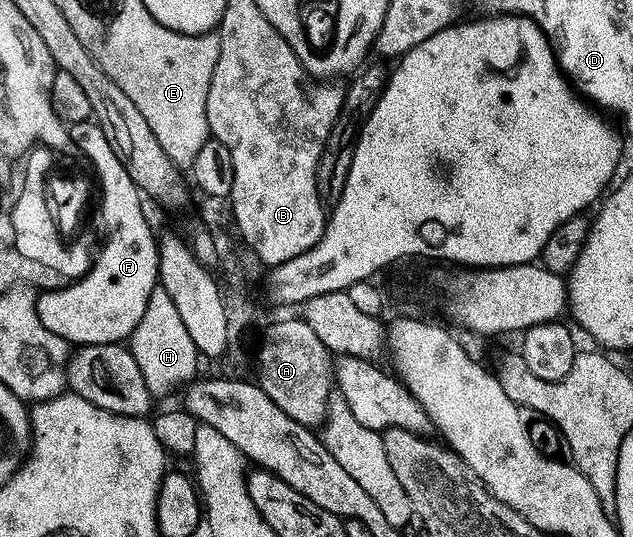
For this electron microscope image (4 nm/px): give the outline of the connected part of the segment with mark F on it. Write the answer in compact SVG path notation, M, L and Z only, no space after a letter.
M98 123L70 124L71 142L74 150L84 151L95 175L99 178L99 187L103 190L103 219L107 222L107 240L98 248L91 266L83 275L76 278L67 287L59 291L44 291L36 298L35 312L39 314L41 325L66 339L68 344L84 343L123 343L137 329L137 321L145 314L145 305L149 305L149 293L159 281L159 245L156 232L151 232L151 223L143 212L144 196L139 186L125 173L125 165L117 161L117 153L109 145L109 137L101 133Z

